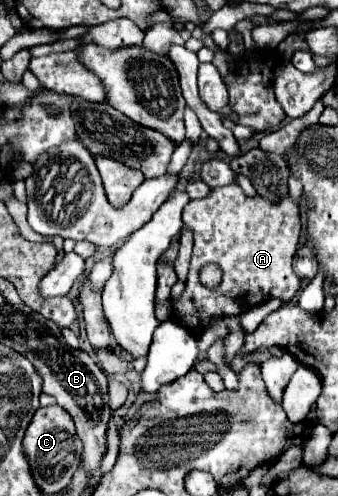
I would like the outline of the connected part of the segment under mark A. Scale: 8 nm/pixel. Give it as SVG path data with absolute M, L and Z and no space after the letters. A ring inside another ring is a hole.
M234 183L216 187L206 197L190 201L182 219L184 227L194 235L194 251L184 293L178 299L170 297L170 317L180 319L190 333L194 333L194 329L200 333L212 317L242 315L250 307L270 299L286 303L300 291L302 279L292 271L292 257L302 229L298 201L284 197L272 203L258 195L248 197L242 187ZM206 263L218 263L224 271L224 279L216 289L200 285L198 271Z

